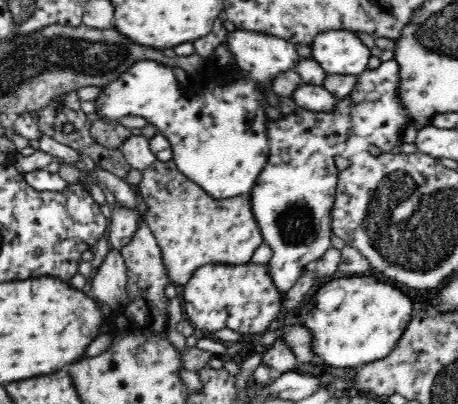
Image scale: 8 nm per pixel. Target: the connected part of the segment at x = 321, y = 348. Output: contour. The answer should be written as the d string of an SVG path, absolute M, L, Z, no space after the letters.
M339 277L316 287L298 307L297 315L299 322L314 335L312 350L324 366L351 368L384 359L396 347L411 320L412 303L410 297L396 289L394 282L384 278Z

